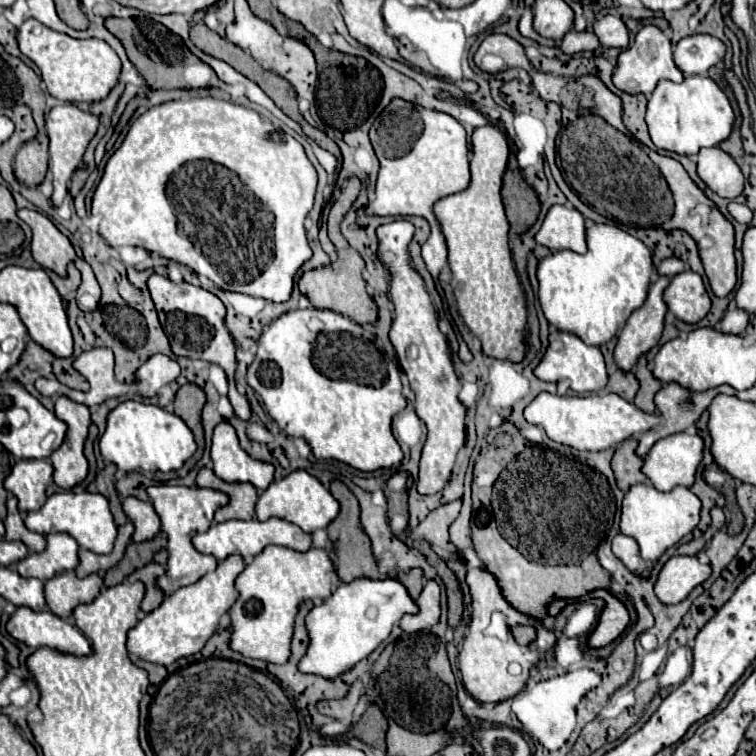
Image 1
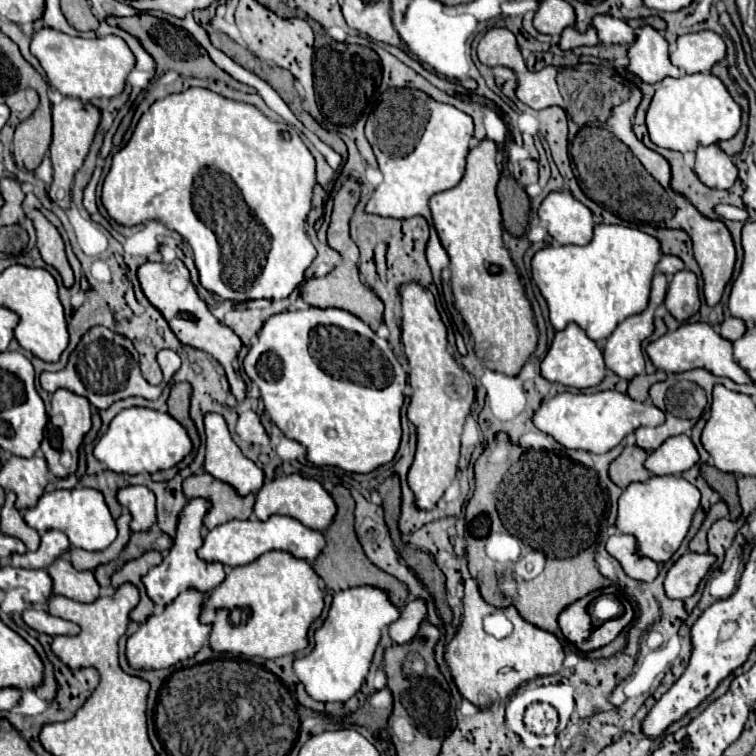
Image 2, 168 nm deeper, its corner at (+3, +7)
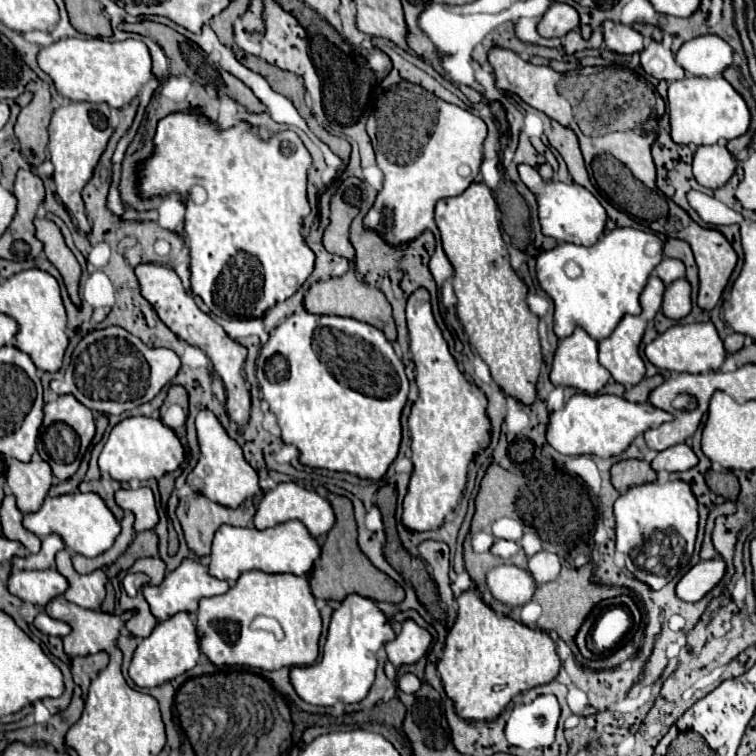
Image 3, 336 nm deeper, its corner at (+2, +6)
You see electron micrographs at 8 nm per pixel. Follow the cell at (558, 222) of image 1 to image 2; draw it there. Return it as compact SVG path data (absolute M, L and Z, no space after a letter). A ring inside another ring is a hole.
M550 192L544 198L538 216L558 244L584 246L592 240L592 212L572 194Z

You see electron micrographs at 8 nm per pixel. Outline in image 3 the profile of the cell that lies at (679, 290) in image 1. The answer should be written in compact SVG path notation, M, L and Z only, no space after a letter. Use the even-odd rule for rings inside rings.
M687 279L673 281L663 297L663 313L669 319L683 319L691 311L691 285Z

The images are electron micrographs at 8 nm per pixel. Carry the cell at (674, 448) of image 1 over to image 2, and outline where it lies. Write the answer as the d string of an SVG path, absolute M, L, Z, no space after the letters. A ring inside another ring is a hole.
M678 434L666 438L654 452L650 452L644 466L654 476L682 474L684 470L692 468L698 462L698 458L698 450L692 444L690 436Z

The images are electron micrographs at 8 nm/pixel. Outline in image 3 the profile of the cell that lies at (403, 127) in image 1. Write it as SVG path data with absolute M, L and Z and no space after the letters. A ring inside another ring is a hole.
M401 81L379 97L379 105L369 117L367 133L375 149L377 165L385 173L385 181L371 211L363 219L363 227L379 233L395 247L411 243L423 231L433 231L437 253L433 253L429 261L429 271L441 289L443 281L453 275L453 267L441 249L433 209L439 199L461 195L479 175L487 125L477 115L435 97L423 87Z

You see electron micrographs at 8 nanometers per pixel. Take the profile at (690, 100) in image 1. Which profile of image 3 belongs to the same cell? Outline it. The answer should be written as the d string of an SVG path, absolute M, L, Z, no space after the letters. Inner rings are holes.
M685 77L669 83L667 91L671 113L671 137L685 145L713 145L741 137L749 127L749 109L743 97L725 77Z

